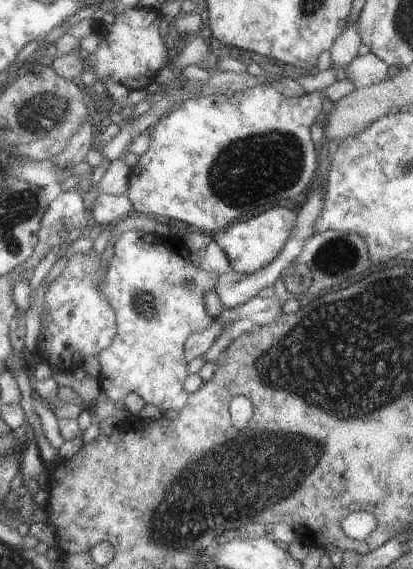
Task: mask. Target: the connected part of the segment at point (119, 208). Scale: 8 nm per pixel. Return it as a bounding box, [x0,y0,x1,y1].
[86,194,134,224]

